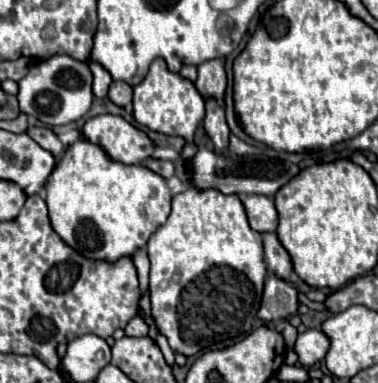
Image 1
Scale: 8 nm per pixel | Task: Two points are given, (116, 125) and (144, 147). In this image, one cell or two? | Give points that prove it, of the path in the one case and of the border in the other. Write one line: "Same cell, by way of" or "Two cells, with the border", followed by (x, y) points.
Same cell, by way of (134, 134)

